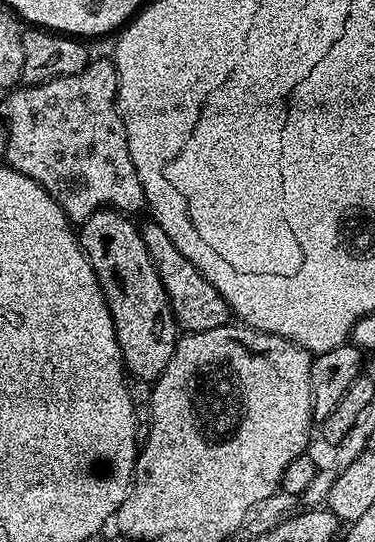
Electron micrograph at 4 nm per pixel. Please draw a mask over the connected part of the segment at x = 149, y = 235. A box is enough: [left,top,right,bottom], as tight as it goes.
[138,219,232,333]

